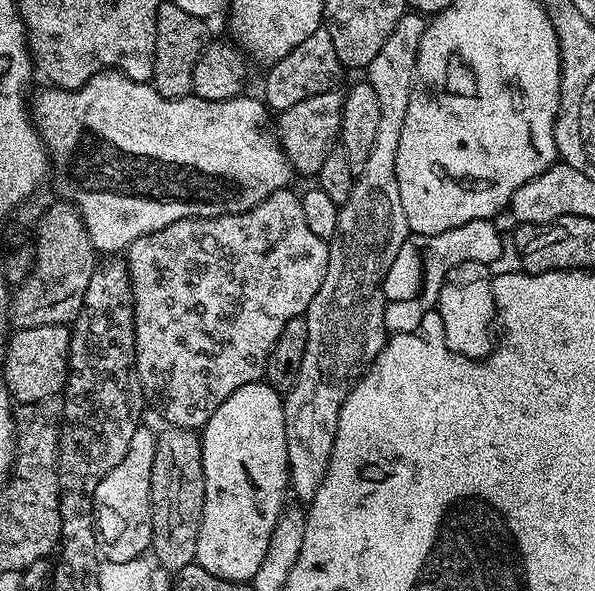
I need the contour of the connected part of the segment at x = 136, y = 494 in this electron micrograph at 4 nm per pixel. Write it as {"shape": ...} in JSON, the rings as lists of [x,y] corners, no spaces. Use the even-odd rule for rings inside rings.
{"shape":[[[147,426],[136,428],[130,446],[126,446],[126,458],[94,490],[92,513],[96,519],[96,541],[101,557],[110,563],[139,560],[152,547],[150,470],[154,470],[156,438],[157,433]]]}

